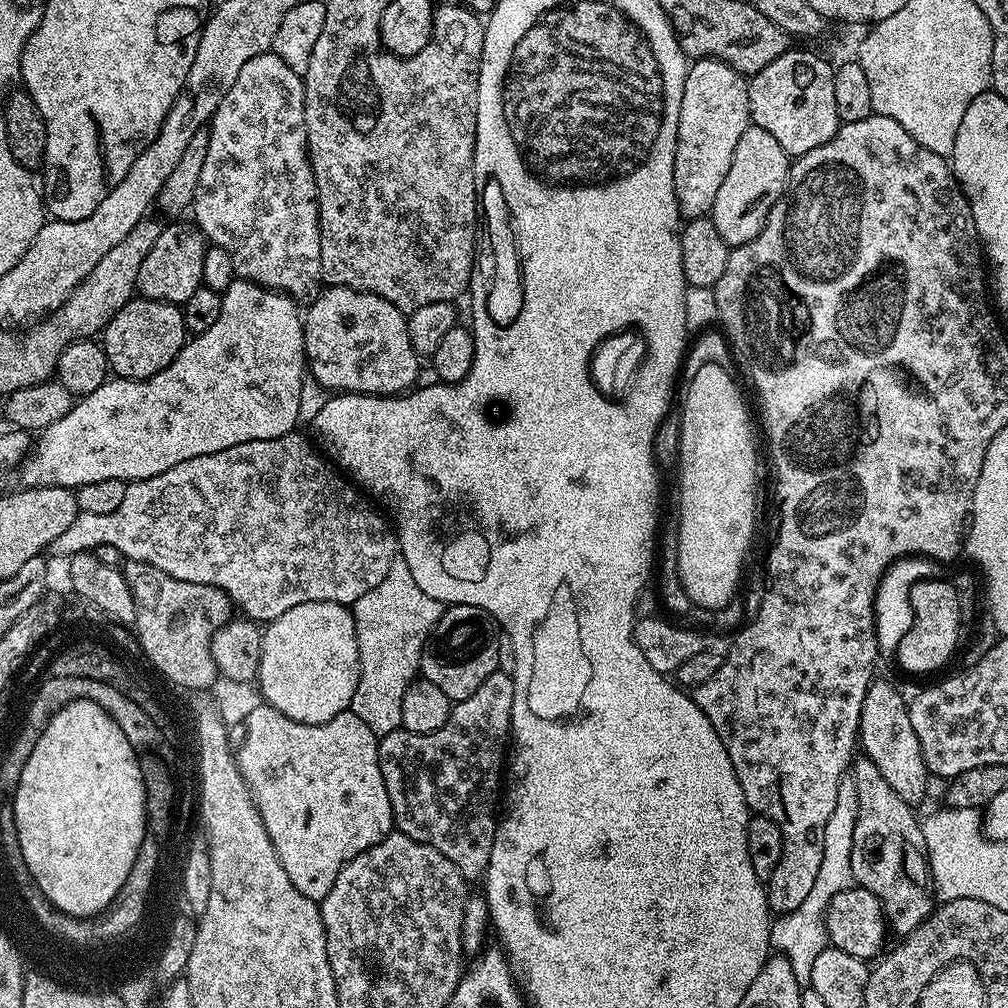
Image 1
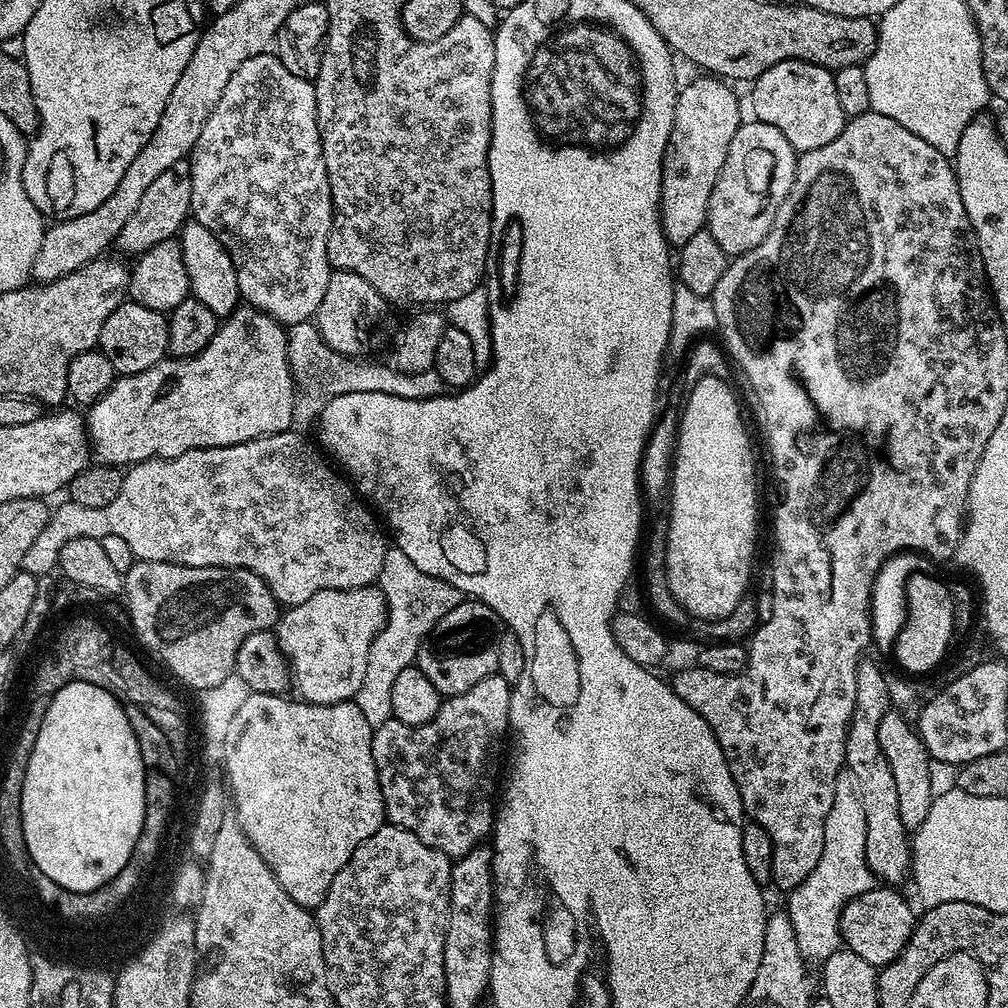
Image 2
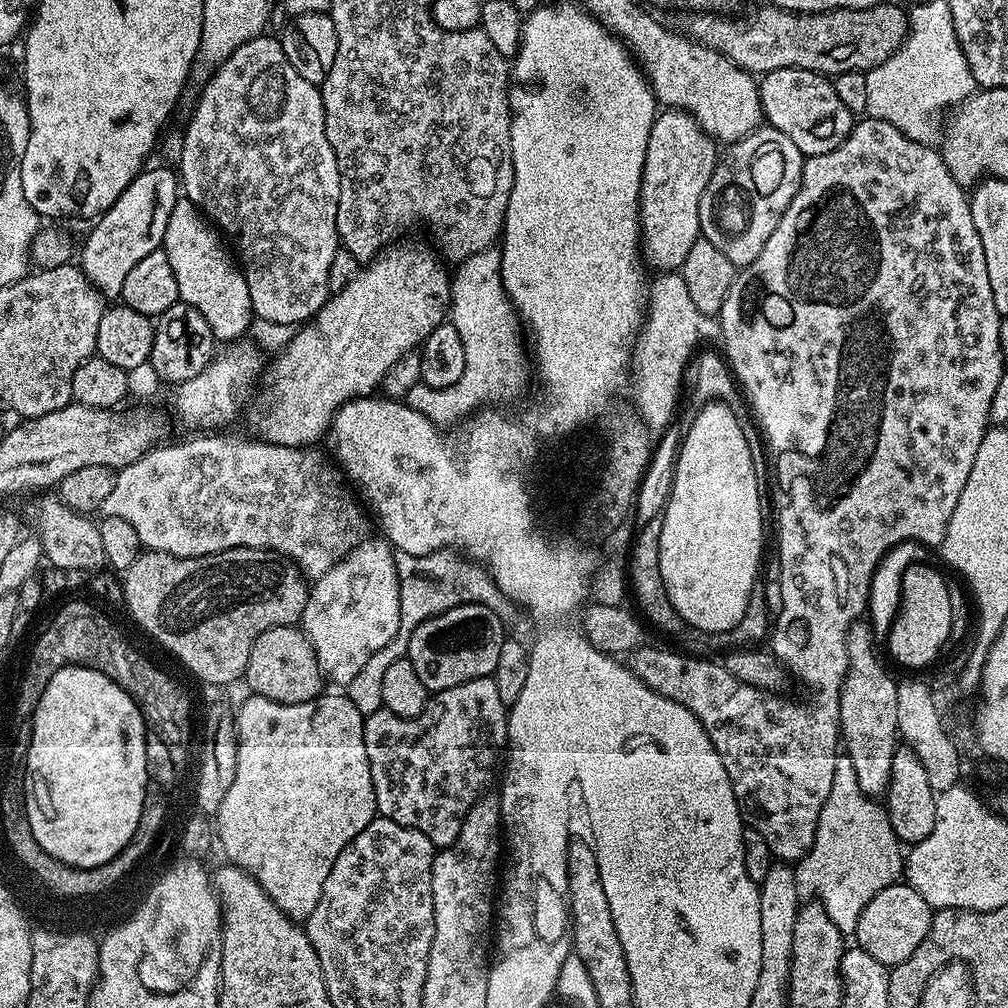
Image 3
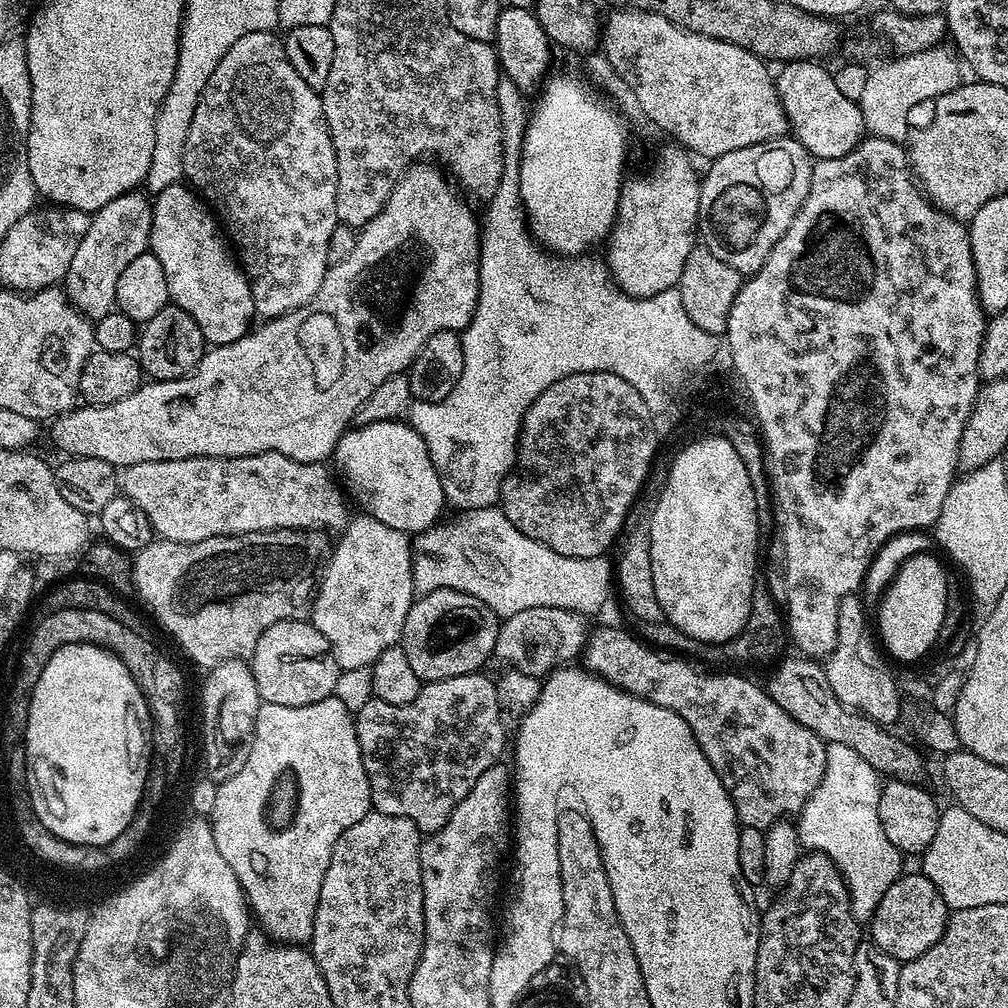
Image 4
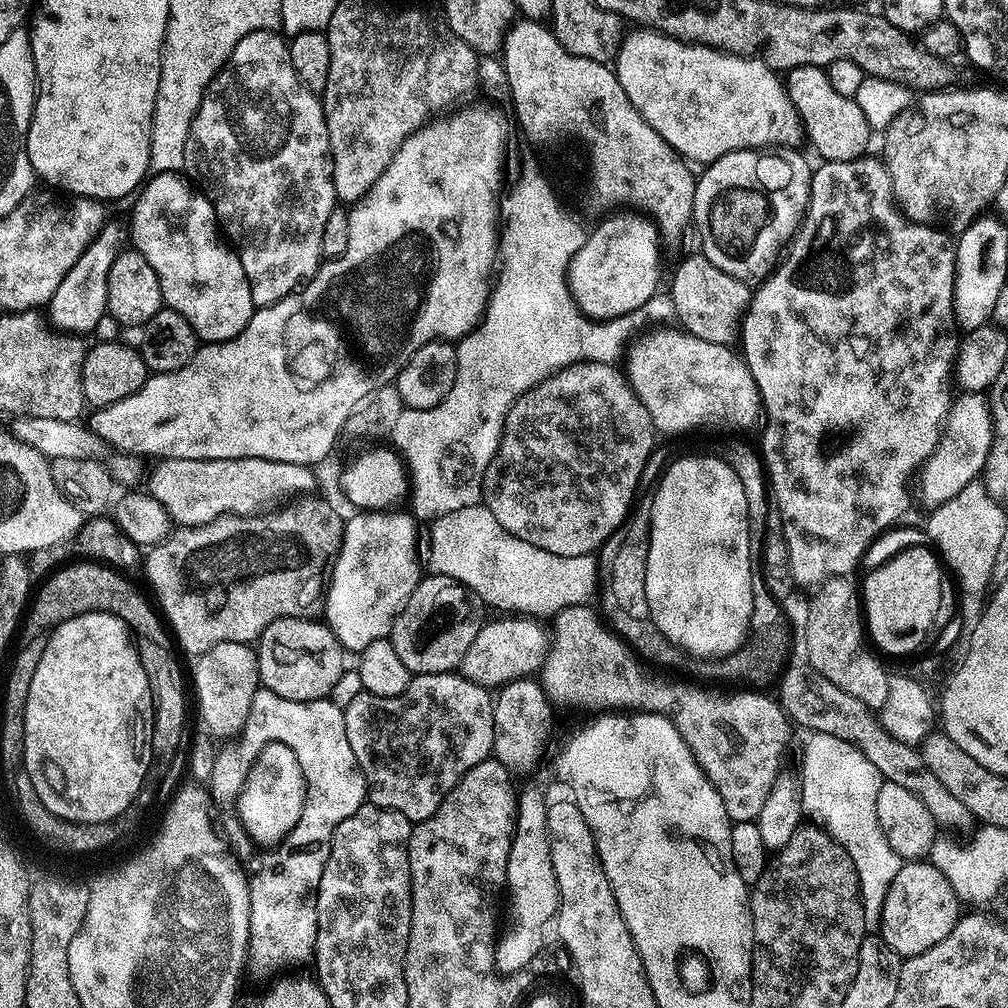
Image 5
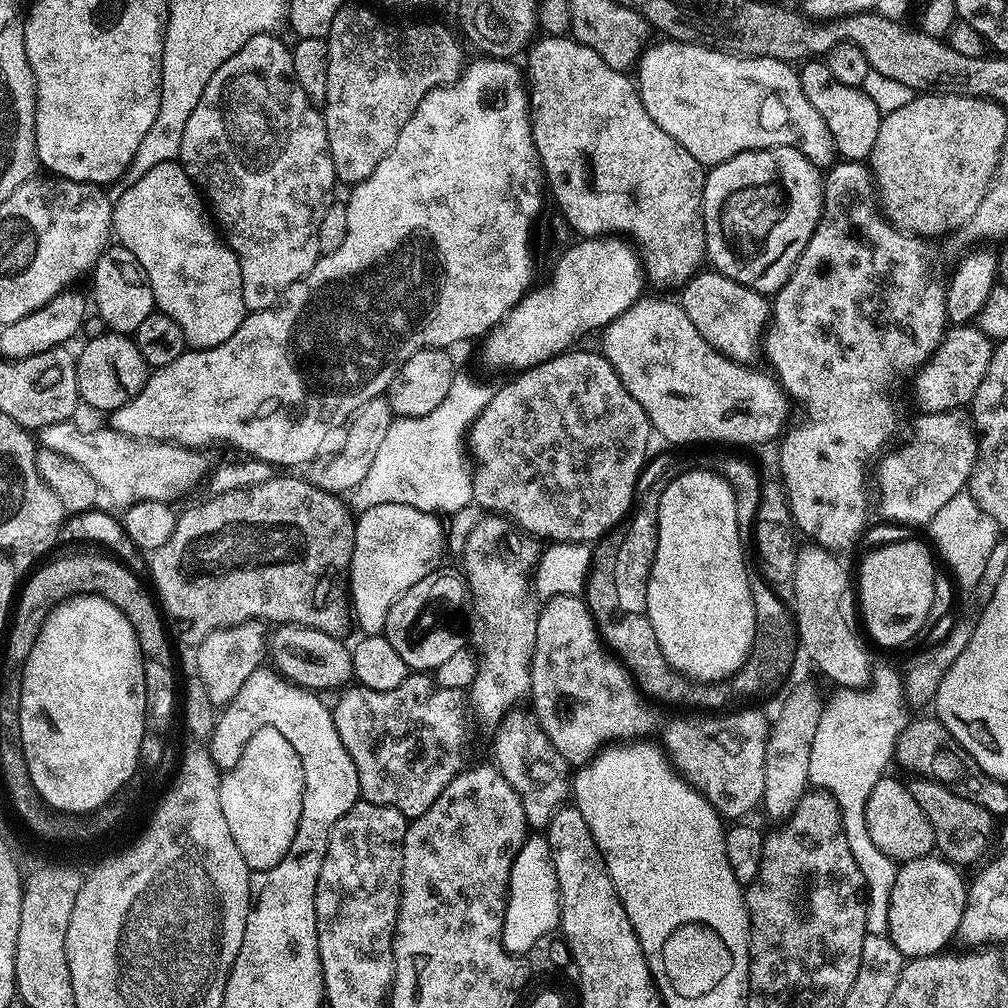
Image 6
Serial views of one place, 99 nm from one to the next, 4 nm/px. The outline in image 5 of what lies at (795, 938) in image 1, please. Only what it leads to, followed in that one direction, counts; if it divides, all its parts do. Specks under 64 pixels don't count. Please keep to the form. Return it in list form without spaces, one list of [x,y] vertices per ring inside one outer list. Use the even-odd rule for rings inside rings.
[[[812,732],[809,737],[804,744],[804,761],[798,769],[805,817],[824,820],[820,821],[823,827],[844,847],[846,854],[850,854],[860,879],[864,927],[879,929],[886,890],[890,890],[890,882],[894,882],[902,863],[900,856],[890,850],[890,842],[886,842],[878,826],[876,803],[882,783],[881,769],[842,738],[821,732]]]

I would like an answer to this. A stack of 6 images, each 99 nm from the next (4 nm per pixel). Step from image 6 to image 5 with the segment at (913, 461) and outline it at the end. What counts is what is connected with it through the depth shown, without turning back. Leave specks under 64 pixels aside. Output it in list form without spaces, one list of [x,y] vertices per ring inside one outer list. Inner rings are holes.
[[[964,392],[953,399],[948,407],[948,414],[944,417],[944,427],[940,433],[940,440],[936,443],[936,448],[929,454],[919,469],[920,476],[920,496],[924,499],[925,509],[937,508],[942,502],[954,498],[962,486],[973,483],[983,473],[984,463],[990,454],[992,445],[992,410],[989,401],[979,392]]]

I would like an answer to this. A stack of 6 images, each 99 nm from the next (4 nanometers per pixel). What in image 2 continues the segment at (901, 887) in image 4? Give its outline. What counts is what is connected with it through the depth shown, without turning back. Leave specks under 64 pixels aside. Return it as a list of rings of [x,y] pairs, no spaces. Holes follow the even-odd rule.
[[[873,886],[866,894],[854,898],[842,910],[840,915],[840,939],[843,947],[850,949],[858,958],[866,958],[866,962],[873,964],[877,970],[890,963],[906,946],[913,928],[915,928],[917,917],[912,916],[912,908],[908,905],[906,897],[892,886]]]

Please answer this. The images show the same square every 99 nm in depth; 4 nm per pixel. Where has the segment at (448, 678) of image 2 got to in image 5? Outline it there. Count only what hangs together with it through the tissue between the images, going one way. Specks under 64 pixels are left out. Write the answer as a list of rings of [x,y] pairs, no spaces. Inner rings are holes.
[[[428,574],[410,594],[403,610],[392,623],[390,637],[398,658],[413,674],[438,674],[459,669],[470,642],[479,634],[486,617],[479,596],[454,578]]]

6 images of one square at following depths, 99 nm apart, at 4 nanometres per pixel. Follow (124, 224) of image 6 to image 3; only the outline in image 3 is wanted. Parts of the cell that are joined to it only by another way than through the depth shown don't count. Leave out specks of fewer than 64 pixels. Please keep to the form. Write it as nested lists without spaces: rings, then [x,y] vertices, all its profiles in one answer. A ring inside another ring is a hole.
[[[186,198],[177,199],[166,222],[162,251],[166,258],[170,258],[180,300],[194,306],[206,318],[217,341],[239,341],[247,333],[254,317],[250,286],[246,286],[244,273],[240,271],[225,237],[213,227],[194,202]]]

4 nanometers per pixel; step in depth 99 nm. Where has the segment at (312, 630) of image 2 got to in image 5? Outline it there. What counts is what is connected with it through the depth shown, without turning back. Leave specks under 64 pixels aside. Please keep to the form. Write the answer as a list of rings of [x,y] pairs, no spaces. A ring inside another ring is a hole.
[[[360,510],[348,516],[344,542],[330,569],[322,616],[338,642],[358,654],[370,642],[389,639],[392,623],[422,579],[422,552],[416,549],[415,515],[400,510]]]

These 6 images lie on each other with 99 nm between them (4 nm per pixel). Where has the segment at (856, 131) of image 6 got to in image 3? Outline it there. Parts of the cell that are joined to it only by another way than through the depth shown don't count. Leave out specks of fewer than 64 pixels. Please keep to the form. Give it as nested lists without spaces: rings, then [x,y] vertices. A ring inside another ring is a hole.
[[[783,68],[763,73],[759,85],[764,120],[786,134],[805,158],[830,154],[852,133],[854,114],[842,106],[829,77],[801,68]]]

